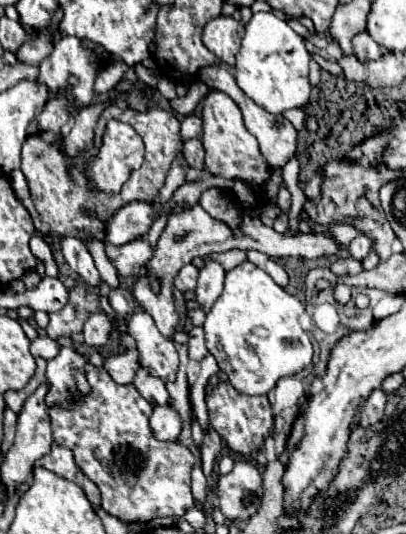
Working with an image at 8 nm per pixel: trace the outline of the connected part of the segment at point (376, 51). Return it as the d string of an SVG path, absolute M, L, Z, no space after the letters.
M364 31L364 33L358 33L354 39L352 39L352 47L354 47L354 53L358 59L362 61L370 61L370 59L378 59L384 51L382 47Z

